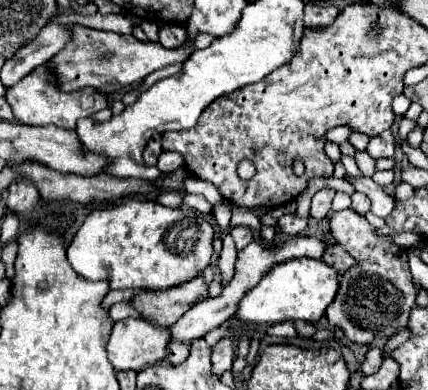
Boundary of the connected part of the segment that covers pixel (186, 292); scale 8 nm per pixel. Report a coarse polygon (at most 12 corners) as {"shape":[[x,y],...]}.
{"shape":[[200,276],[168,290],[138,292],[128,304],[142,320],[170,326],[202,298]]}

